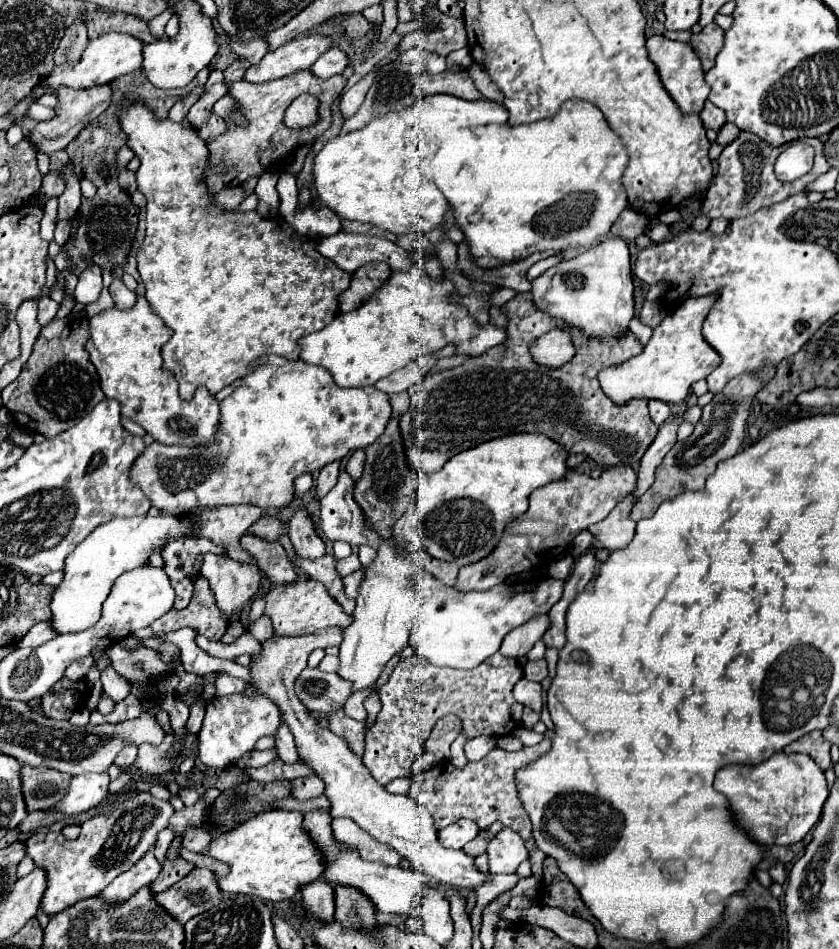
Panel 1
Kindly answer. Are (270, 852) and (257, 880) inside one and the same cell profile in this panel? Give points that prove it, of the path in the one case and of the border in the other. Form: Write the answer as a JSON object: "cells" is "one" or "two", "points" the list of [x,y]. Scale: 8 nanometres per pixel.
{"cells":"one","points":[[263,866]]}

